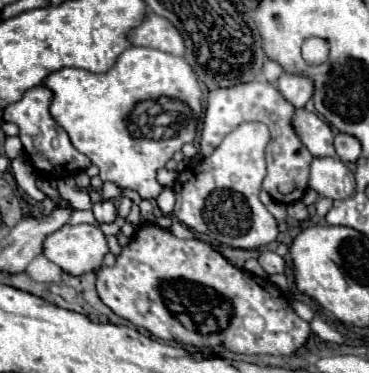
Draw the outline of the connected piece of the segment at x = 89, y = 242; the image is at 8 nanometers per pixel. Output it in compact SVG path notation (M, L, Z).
M65 224L43 242L43 256L71 276L97 270L107 252L103 232L91 224Z

